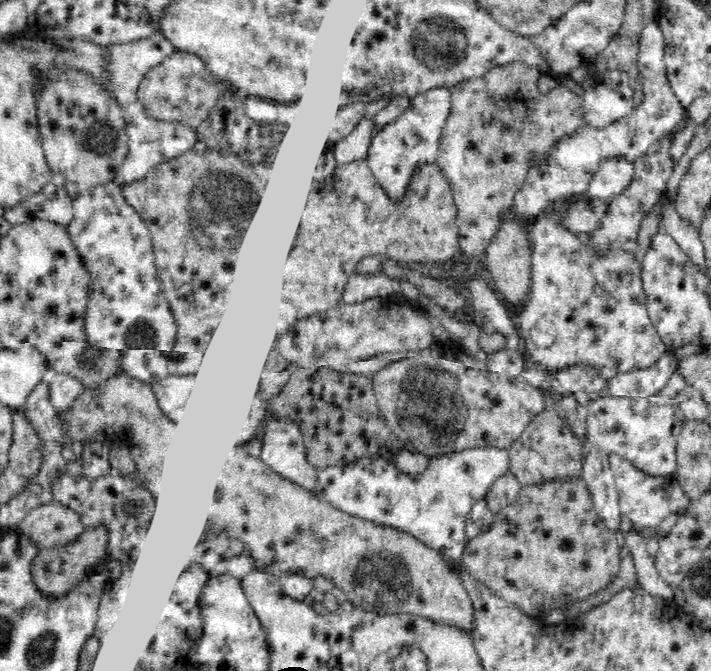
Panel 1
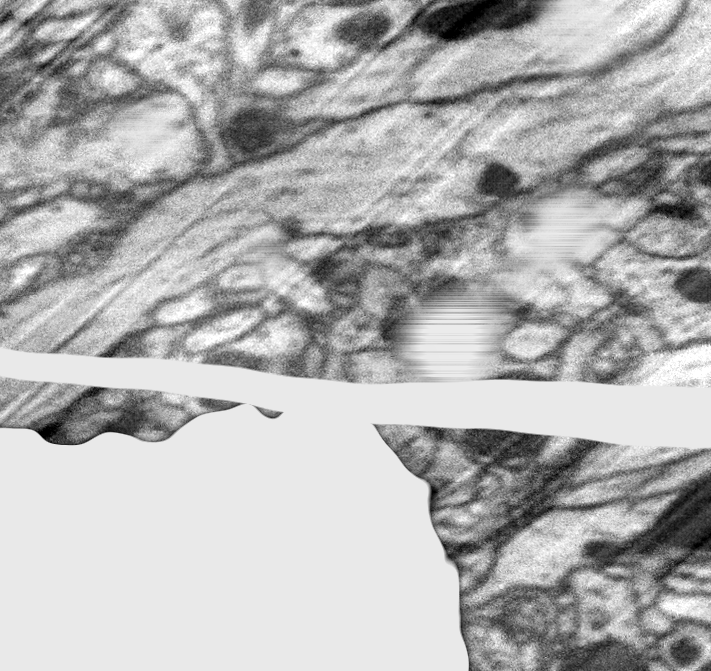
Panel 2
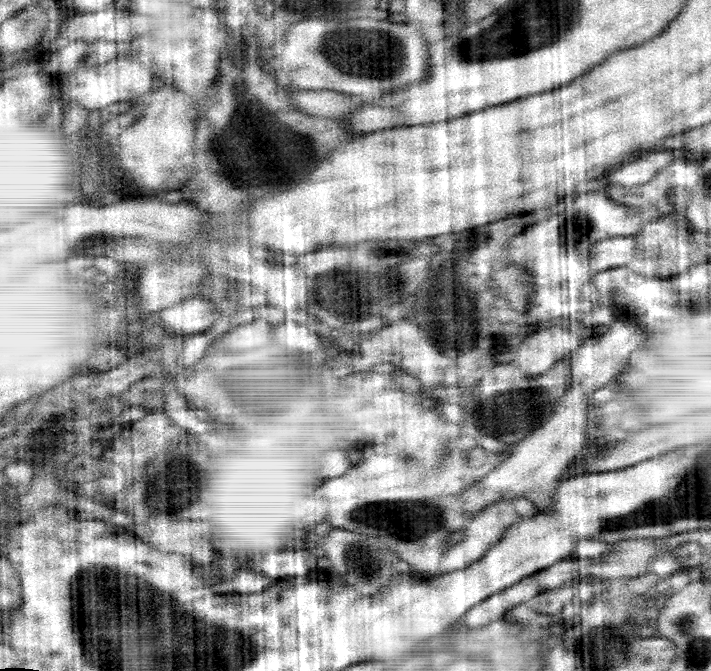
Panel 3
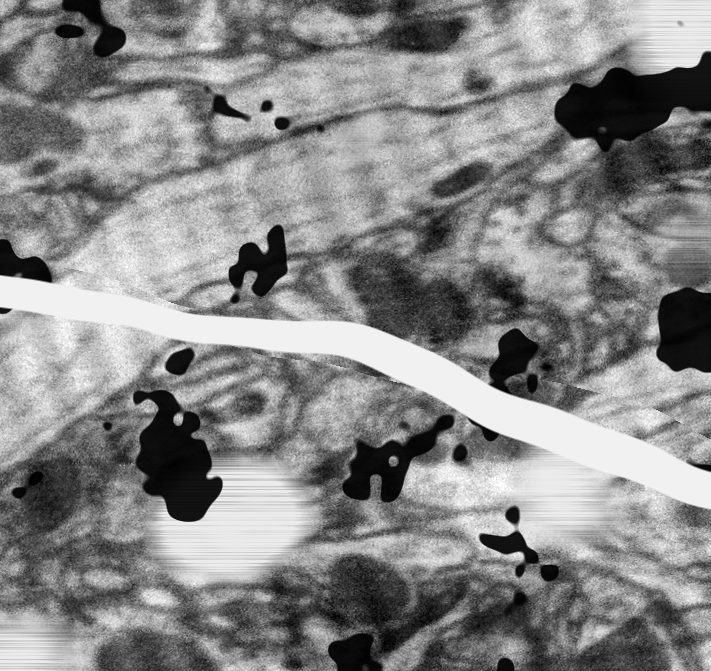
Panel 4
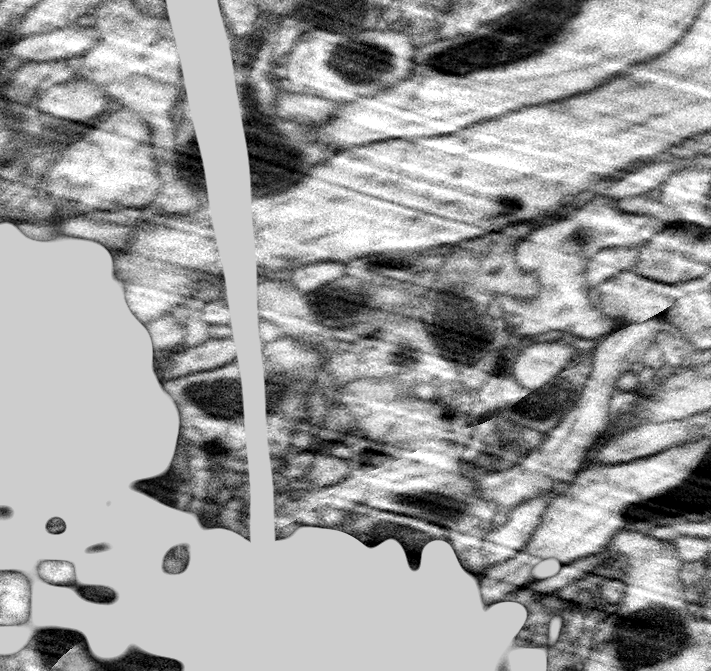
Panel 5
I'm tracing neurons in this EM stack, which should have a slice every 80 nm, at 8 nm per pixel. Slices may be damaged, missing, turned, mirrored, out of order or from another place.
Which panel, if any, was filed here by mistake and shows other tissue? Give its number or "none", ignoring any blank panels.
1

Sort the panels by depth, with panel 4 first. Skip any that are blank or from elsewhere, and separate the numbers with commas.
4, 2, 5, 3

